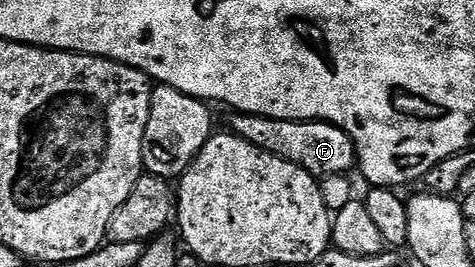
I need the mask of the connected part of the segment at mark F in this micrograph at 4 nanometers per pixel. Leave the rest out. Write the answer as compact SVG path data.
M248 112L232 117L230 131L234 135L277 158L285 158L285 162L293 162L313 177L347 176L350 168L356 167L353 138L349 138L349 134L345 134L345 130L336 124L326 124L324 120L282 120Z

